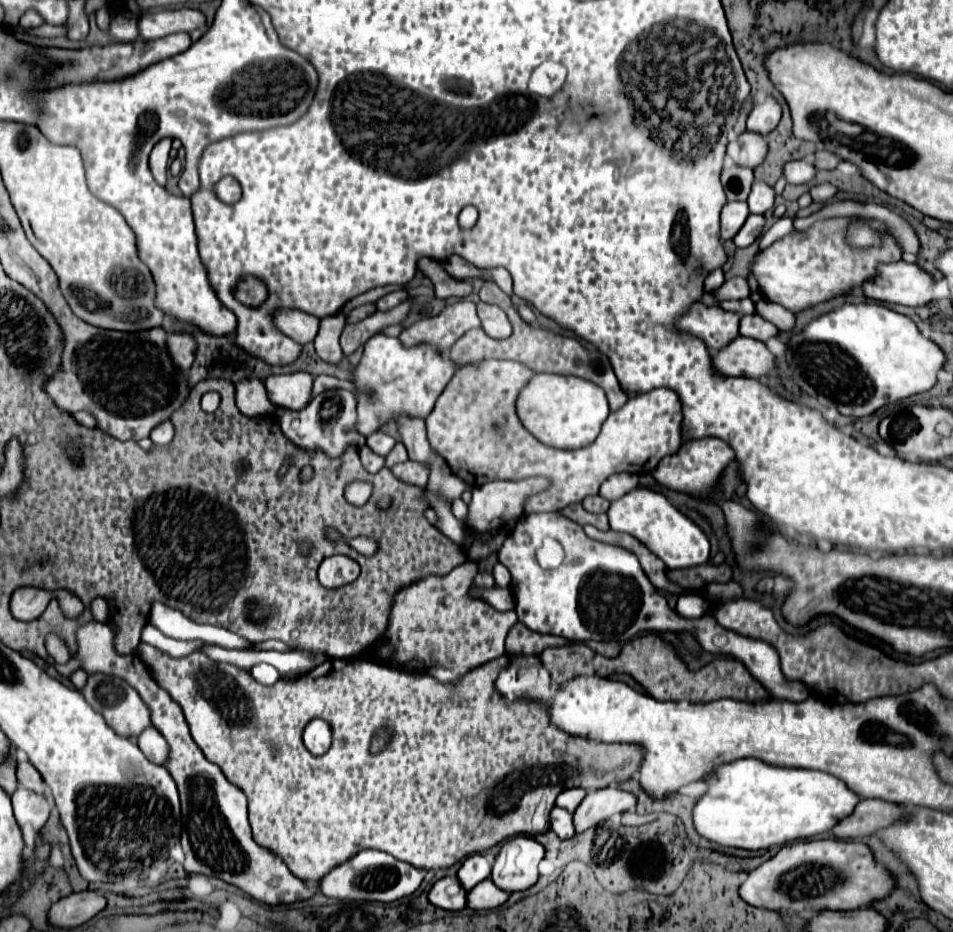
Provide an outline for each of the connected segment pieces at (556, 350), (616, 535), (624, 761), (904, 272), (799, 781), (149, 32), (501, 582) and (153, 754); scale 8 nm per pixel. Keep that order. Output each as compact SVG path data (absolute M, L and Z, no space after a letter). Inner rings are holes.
M484 276L484 286L480 288L480 300L488 302L488 304L496 304L500 306L508 320L512 322L512 336L506 338L506 340L498 340L494 342L494 338L486 336L486 332L482 328L476 328L472 332L468 332L468 336L478 336L478 342L470 342L470 340L464 340L460 338L452 348L450 348L450 360L454 360L456 368L462 368L462 366L468 366L468 364L478 364L480 360L486 360L486 358L498 358L498 360L516 360L528 368L532 368L532 372L550 372L550 374L562 374L562 376L578 376L578 378L584 378L584 380L590 380L594 382L596 386L600 386L604 392L606 392L606 398L608 398L608 404L610 404L610 412L616 412L620 410L626 402L628 402L628 396L624 394L624 390L618 386L618 380L612 372L612 366L608 362L608 358L600 352L590 352L586 350L578 340L574 338L566 338L566 336L556 336L544 328L534 328L530 324L526 324L518 310L514 308L510 296L506 296L498 286L496 282L492 282L488 276Z
M584 526L584 532L592 538L592 540L598 540L598 542L606 542L606 544L614 544L614 546L622 546L626 550L630 550L632 554L636 554L644 574L648 576L648 580L658 588L658 590L668 590L668 592L674 592L674 594L682 594L684 590L676 584L672 584L666 576L666 566L662 564L662 560L658 560L658 556L654 556L652 552L648 552L648 548L638 542L636 538L632 538L630 534L620 534L620 532L614 532L614 530L598 530L594 526Z
M140 644L138 646L138 656L144 660L144 664L148 664L152 678L156 680L156 684L160 688L164 688L182 708L184 718L188 722L190 734L194 738L194 742L198 744L198 748L204 752L204 756L218 764L224 772L224 776L238 786L246 796L248 796L248 810L250 810L250 824L252 824L252 832L254 832L254 840L258 846L270 850L272 854L280 856L284 860L284 864L288 866L288 870L300 878L300 880L320 880L326 872L330 872L332 868L336 868L338 864L346 862L348 858L352 858L356 852L366 850L366 848L376 848L382 850L386 854L392 854L396 860L408 862L416 868L424 868L424 870L432 870L432 868L450 868L456 862L468 858L470 854L478 854L484 852L492 846L496 846L498 842L512 838L512 836L536 836L536 834L544 834L550 830L550 810L554 808L556 796L568 788L608 788L608 786L618 786L626 780L632 778L632 774L636 770L640 770L640 760L644 760L644 748L636 748L636 744L598 744L594 740L580 740L580 736L568 736L566 732L560 732L558 728L550 726L548 720L548 704L540 702L540 700L530 700L530 698L516 698L516 700L504 700L504 696L500 696L496 692L496 676L500 674L500 668L508 666L508 654L490 660L474 670L470 670L464 678L450 682L450 684L442 684L436 682L432 676L428 674L410 674L410 672L402 672L402 670L394 670L382 664L374 664L374 662L366 662L366 660L336 660L330 658L326 660L322 666L312 668L310 672L306 672L304 676L296 678L294 682L284 682L278 680L272 686L264 686L260 682L256 682L250 672L234 666L234 664L222 664L222 662L212 662L206 654L202 652L194 652L188 654L184 658L170 658L168 654L160 652L158 648L150 646L150 644ZM314 718L322 718L326 722L330 722L332 730L334 730L334 742L328 750L328 758L320 758L314 756L306 750L304 742L302 742L302 732L306 728L306 724ZM388 726L392 730L392 740L388 744L388 748L380 754L370 754L370 740L376 734L378 728Z
M894 262L878 268L878 276L862 286L862 292L878 302L902 304L902 306L924 306L934 300L932 276L918 264Z
M736 760L720 766L706 778L708 792L694 806L694 826L704 838L744 850L760 850L770 846L784 846L794 840L812 838L834 828L844 816L852 814L852 808L860 802L860 796L852 792L844 782L826 772L800 770L800 768L776 768L760 760Z
M192 8L144 12L140 16L138 28L142 40L156 40L176 32L192 32L196 28L206 28L206 16L200 10Z
M497 563L492 571L495 584L499 587L506 588L510 586L511 576L508 569L501 563Z
M148 728L138 736L138 746L144 752L144 756L158 766L164 766L168 762L168 742L164 740L164 736L156 730L156 728Z

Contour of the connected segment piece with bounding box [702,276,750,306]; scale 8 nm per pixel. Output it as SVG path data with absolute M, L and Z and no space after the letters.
M730 278L722 284L720 290L716 290L714 294L704 294L704 304L706 306L714 306L718 300L740 300L740 298L748 298L750 296L750 286L746 282L746 278Z

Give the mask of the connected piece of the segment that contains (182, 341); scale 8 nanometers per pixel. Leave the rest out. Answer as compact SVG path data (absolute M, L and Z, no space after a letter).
M168 334L166 338L168 352L174 360L174 364L180 368L180 372L188 372L188 368L194 362L194 352L196 352L196 342L188 334Z

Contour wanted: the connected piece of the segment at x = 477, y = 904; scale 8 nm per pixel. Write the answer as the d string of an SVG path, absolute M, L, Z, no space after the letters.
M488 878L468 892L466 906L470 910L492 910L502 906L506 900L508 900L508 892L494 886L494 882Z

